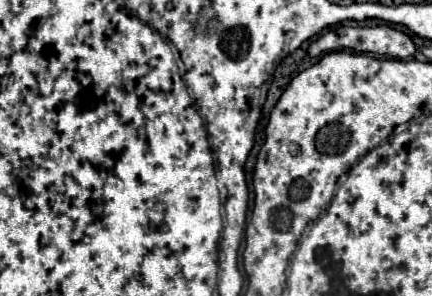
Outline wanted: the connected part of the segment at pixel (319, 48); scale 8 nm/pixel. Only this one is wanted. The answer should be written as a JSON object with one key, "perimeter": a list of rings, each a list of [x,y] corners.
{"perimeter":[[[337,26],[319,36],[317,42],[309,46],[309,56],[319,56],[333,50],[353,50],[353,52],[371,52],[383,54],[387,58],[411,58],[415,54],[415,44],[411,38],[391,26],[375,28],[353,28]]]}

